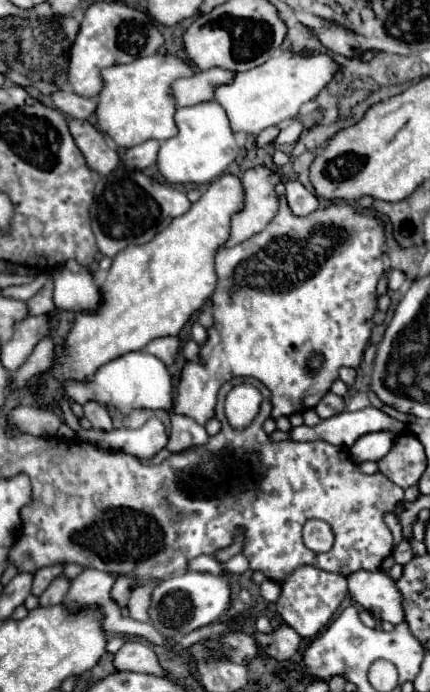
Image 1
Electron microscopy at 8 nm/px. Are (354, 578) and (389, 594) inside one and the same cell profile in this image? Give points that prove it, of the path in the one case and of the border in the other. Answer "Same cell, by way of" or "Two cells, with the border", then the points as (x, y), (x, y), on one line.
Same cell, by way of (372, 589), (387, 592)

